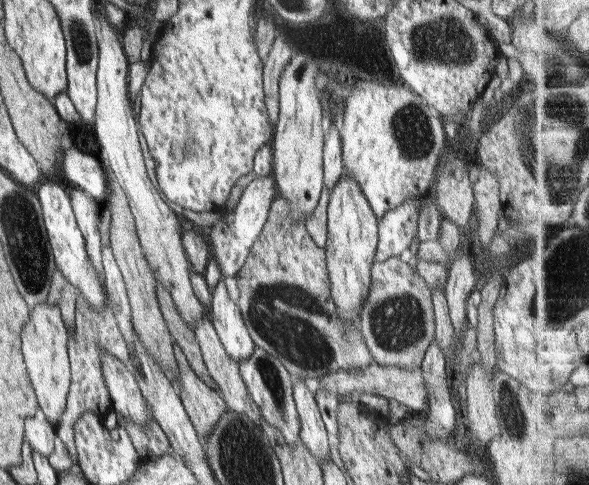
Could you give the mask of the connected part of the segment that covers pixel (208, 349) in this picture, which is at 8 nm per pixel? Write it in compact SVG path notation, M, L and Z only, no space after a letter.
M209 312L203 314L203 320L195 322L193 332L198 340L198 345L200 346L201 354L209 372L209 376L215 380L215 384L217 384L217 388L219 388L217 391L226 402L228 408L230 410L235 410L235 412L241 412L241 414L245 414L245 416L249 416L249 418L261 428L261 411L257 404L253 402L253 398L249 396L249 390L247 390L247 386L245 386L245 382L243 382L239 370L239 363L235 362L235 360L227 354L225 346L221 344L219 336L217 336L217 330L215 330L213 324L211 324Z

